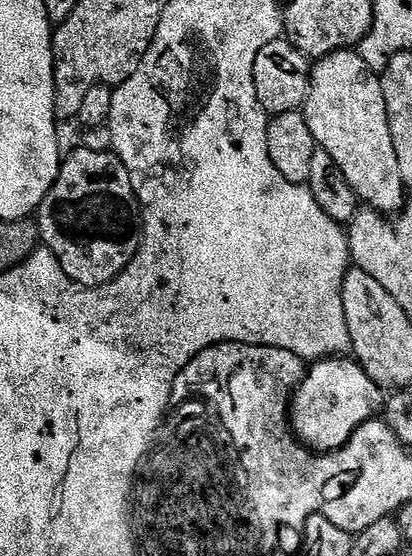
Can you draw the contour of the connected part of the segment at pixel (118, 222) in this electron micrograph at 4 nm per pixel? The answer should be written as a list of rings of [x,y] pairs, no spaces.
[[[76,146],[68,156],[66,153],[55,184],[41,202],[37,223],[42,247],[49,249],[61,262],[61,270],[83,288],[100,288],[120,276],[143,244],[143,210],[135,197],[133,182],[129,182],[129,170],[125,170],[125,162],[114,151],[98,152]]]

